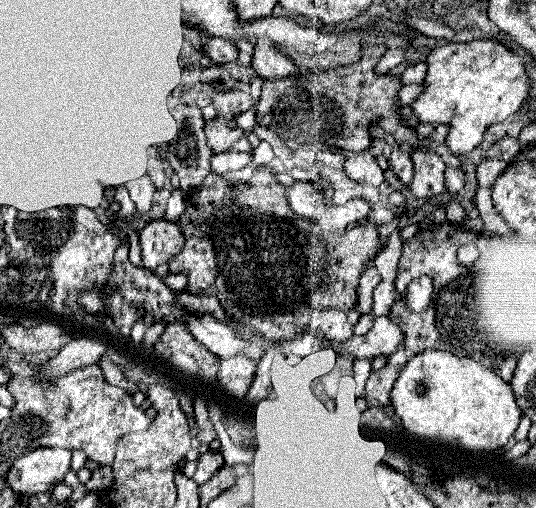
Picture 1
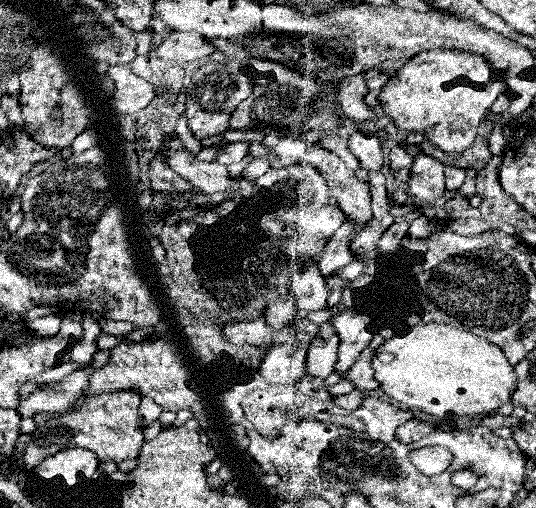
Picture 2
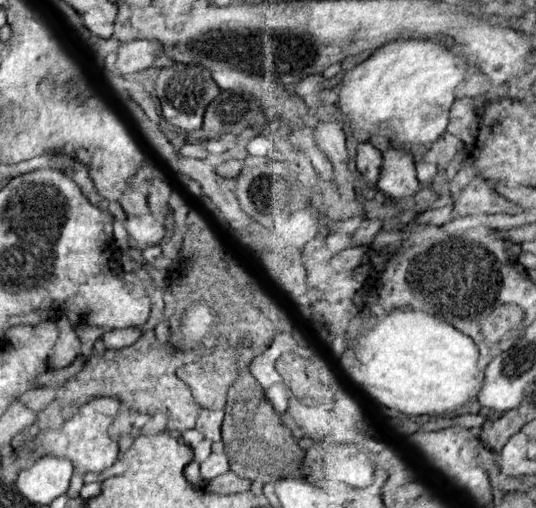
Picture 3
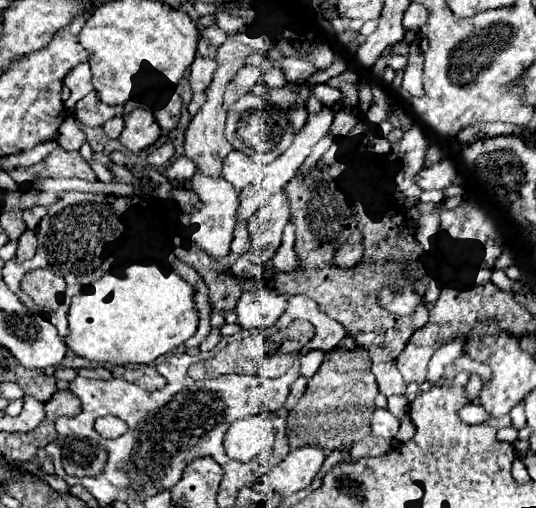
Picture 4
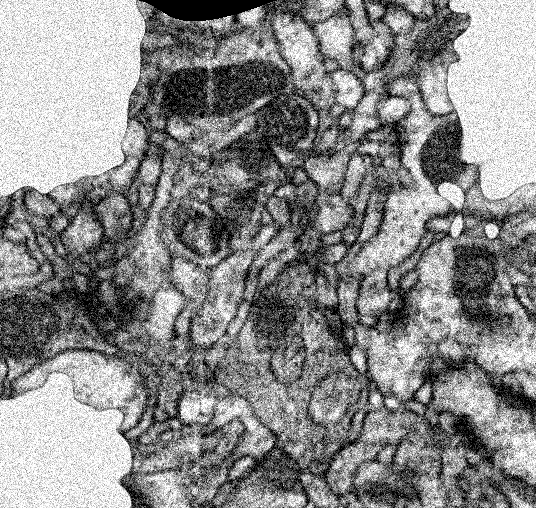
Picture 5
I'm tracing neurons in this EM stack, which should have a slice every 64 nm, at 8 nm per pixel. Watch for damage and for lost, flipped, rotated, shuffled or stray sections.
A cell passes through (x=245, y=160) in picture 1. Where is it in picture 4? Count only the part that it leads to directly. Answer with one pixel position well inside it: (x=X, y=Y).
(x=294, y=68)

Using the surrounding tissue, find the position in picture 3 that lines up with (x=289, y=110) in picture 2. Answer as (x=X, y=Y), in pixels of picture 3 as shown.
(x=254, y=112)

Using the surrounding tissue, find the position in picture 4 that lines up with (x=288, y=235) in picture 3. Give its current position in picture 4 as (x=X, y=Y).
(x=248, y=172)

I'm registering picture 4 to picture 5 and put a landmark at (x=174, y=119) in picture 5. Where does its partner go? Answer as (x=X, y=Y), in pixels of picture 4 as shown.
(x=226, y=12)

